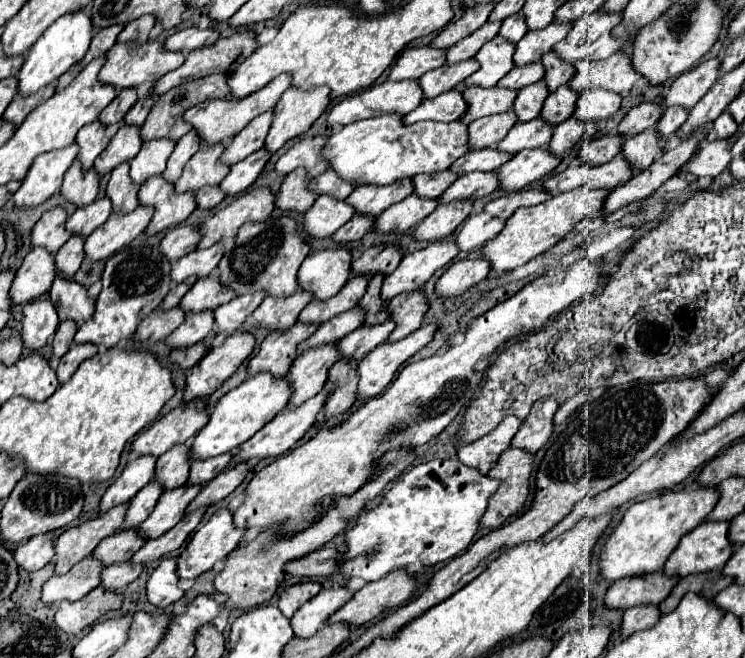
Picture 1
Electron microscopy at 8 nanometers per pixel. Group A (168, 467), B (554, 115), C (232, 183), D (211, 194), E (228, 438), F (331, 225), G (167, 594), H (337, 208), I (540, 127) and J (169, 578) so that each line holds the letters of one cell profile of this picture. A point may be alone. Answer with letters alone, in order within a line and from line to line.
A
B
C
D
E
F H
G J
I

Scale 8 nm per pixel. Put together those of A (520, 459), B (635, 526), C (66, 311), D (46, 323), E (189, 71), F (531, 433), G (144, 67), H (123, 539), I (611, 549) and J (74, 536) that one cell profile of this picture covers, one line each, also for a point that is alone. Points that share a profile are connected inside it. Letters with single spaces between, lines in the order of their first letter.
A
B I
C
D
E
F
G
H
J

